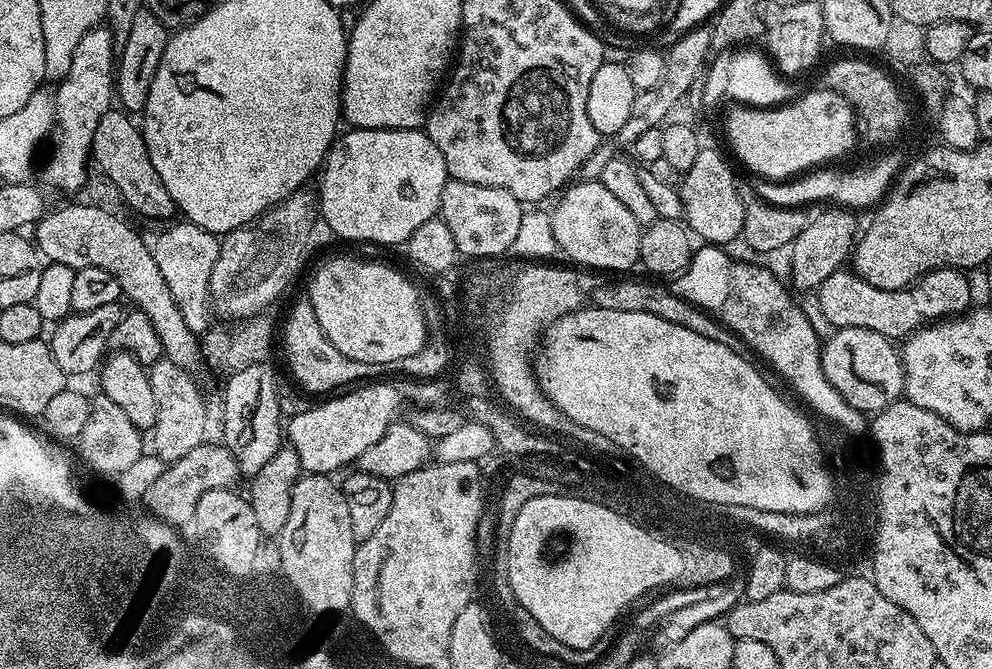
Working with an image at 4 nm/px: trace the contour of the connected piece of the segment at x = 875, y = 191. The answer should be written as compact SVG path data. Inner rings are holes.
M888 152L870 164L860 164L850 168L840 168L841 165L838 164L827 164L785 181L755 177L751 191L760 200L778 205L779 208L804 208L806 204L822 202L821 204L831 204L849 210L868 207L871 209L883 201L884 196L891 189L892 181L898 177L905 163L905 157L902 158L900 153Z

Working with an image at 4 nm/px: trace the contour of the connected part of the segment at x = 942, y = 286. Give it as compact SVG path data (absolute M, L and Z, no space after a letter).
M939 268L927 272L907 288L882 290L878 286L870 286L870 282L857 276L855 271L841 270L830 274L830 278L819 286L820 312L832 323L833 329L865 328L889 338L907 338L937 320L969 311L973 303L972 288L964 276L967 275L959 268Z

